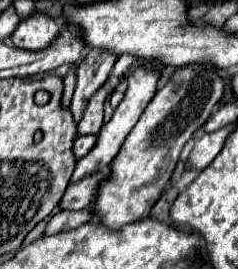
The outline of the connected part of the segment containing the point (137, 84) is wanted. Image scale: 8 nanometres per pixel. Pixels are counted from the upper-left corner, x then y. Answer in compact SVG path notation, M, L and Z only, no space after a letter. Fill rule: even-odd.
M139 65L139 67L137 67L137 69L135 69L135 71L127 77L127 81L129 81L129 87L127 87L127 91L125 91L123 101L121 101L121 103L119 103L119 107L115 109L115 113L113 113L111 121L109 121L109 123L105 123L105 125L103 125L103 129L99 131L97 145L91 149L91 153L87 153L83 159L79 159L79 161L77 161L77 167L75 167L75 173L73 173L71 181L83 179L83 177L87 177L87 175L95 173L97 169L107 167L107 165L111 163L111 159L119 153L119 149L121 149L121 145L123 145L125 137L129 135L129 131L131 131L131 129L135 127L135 123L139 121L139 117L141 117L143 109L145 109L145 107L147 107L147 103L153 99L155 91L157 91L159 71L157 71L157 69L151 69L151 67L145 67L145 65Z

